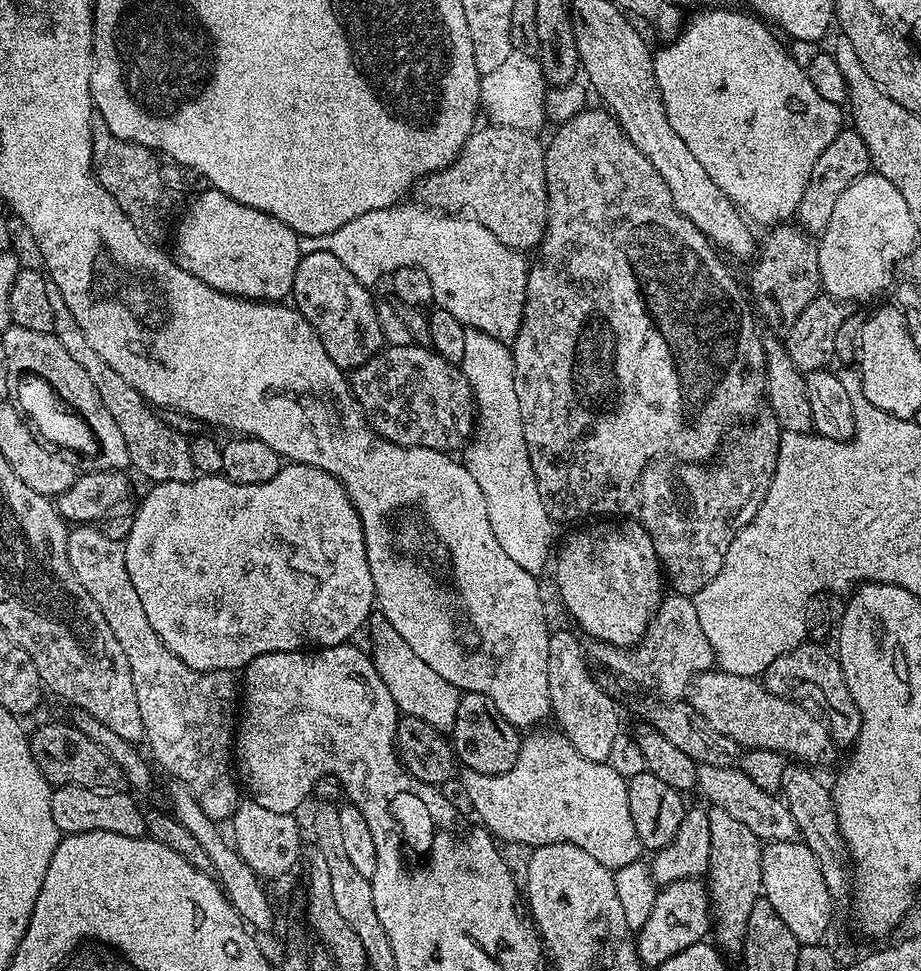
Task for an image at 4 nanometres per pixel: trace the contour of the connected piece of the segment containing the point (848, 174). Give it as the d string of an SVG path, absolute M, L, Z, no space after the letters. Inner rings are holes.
M845 126L837 131L834 142L830 142L830 146L826 146L826 150L820 151L818 162L813 164L814 170L810 174L810 182L806 184L806 194L802 194L802 202L796 204L794 220L805 232L819 234L826 230L826 226L830 222L830 213L834 211L834 202L838 202L838 194L842 194L842 190L846 190L846 186L850 186L858 177L872 168L872 159L862 134L858 134L856 129L851 126Z

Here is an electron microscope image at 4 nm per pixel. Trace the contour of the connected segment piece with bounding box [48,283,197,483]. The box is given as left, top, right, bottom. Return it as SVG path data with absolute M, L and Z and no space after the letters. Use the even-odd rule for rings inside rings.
M49 283L50 306L54 306L54 326L52 332L66 346L66 351L70 353L70 358L90 374L90 382L98 386L98 395L102 397L102 402L106 402L106 410L114 414L114 422L118 422L118 430L122 433L122 438L126 441L129 465L136 468L151 483L162 481L190 481L197 475L194 462L191 461L189 439L185 433L180 433L175 428L170 427L154 411L153 405L145 400L130 382L122 378L122 374L117 374L102 358L98 358L94 346L86 342L86 334L82 334L82 326L70 314L70 310L64 301L64 295L58 290L58 286ZM155 414L157 416L155 416ZM184 452L184 456L180 456Z

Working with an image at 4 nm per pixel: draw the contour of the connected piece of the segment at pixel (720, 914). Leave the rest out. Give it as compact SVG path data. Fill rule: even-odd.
M709 807L707 811L710 822L710 856L706 887L708 899L712 902L712 923L717 940L715 943L725 953L740 954L744 951L746 922L750 922L750 910L754 910L757 900L762 896L762 842L749 827L738 822L733 815L716 807Z

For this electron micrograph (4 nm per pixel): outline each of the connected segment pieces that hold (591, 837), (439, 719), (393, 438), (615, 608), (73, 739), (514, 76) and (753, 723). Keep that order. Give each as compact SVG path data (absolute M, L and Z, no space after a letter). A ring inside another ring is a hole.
M559 731L539 732L523 737L518 762L505 767L502 774L491 776L468 770L459 777L458 784L464 787L473 810L480 815L479 823L493 837L512 844L528 844L529 849L544 844L573 844L586 850L590 858L598 858L609 870L630 866L630 862L641 859L638 830L634 830L630 818L628 780L620 777L619 770L611 768L611 763L599 764L582 758L568 737ZM539 772L556 776L557 788L539 788L536 785ZM599 784L604 788L596 788Z
M378 610L368 617L366 632L372 635L370 655L372 665L378 670L382 682L386 682L386 690L390 690L390 698L394 698L397 709L403 715L422 718L422 722L430 722L439 732L451 733L454 718L458 714L458 702L461 691L455 688L442 674L437 674L431 666L426 666L410 646L406 646L402 634L390 626L390 622Z
M411 343L406 346L389 344L380 353L362 366L351 369L352 393L362 406L368 425L384 440L394 442L403 448L429 448L449 454L463 449L469 443L476 422L476 400L472 396L470 382L459 364L446 362L431 347Z
M633 518L589 524L592 524L589 528L580 528L577 532L570 533L565 538L564 545L561 548L559 545L555 553L554 568L556 564L556 584L560 587L560 600L564 603L565 610L580 623L579 631L585 637L617 646L635 646L648 632L648 626L666 592L652 536Z
M71 722L42 725L36 733L31 733L30 743L34 762L38 762L42 774L53 786L73 784L95 792L106 792L119 789L125 783L124 774L114 758L110 758L98 742L86 738L86 734L82 734L82 730L75 728Z
M513 50L498 70L480 77L480 107L483 115L488 115L487 123L497 128L539 133L539 128L546 123L545 93L542 66L531 52Z
M719 670L703 672L693 678L686 700L709 729L712 727L718 735L737 740L744 750L764 748L808 762L804 760L822 759L834 744L827 723L821 717L819 720L811 707L787 696L775 696L755 676Z

